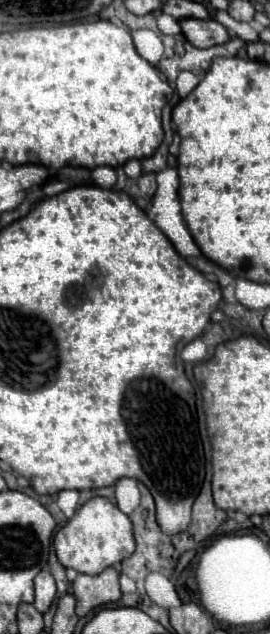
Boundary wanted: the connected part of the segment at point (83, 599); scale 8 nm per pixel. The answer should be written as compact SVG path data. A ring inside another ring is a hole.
M106 568L98 576L78 574L72 582L72 594L76 596L76 614L82 618L96 606L120 600L120 574L114 568Z

